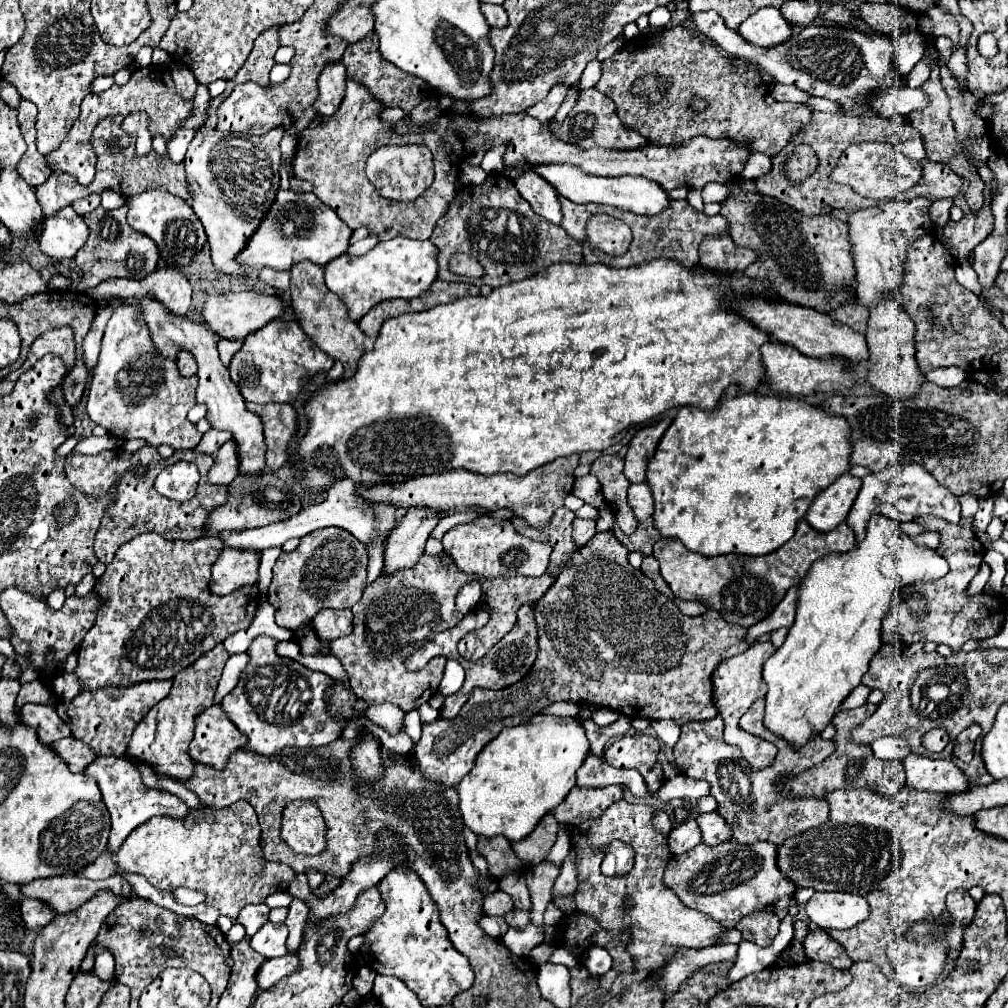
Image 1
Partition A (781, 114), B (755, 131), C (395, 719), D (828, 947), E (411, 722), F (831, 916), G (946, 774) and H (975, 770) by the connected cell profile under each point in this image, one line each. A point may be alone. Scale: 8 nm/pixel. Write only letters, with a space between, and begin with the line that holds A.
A B
C
D
E
F
G
H

